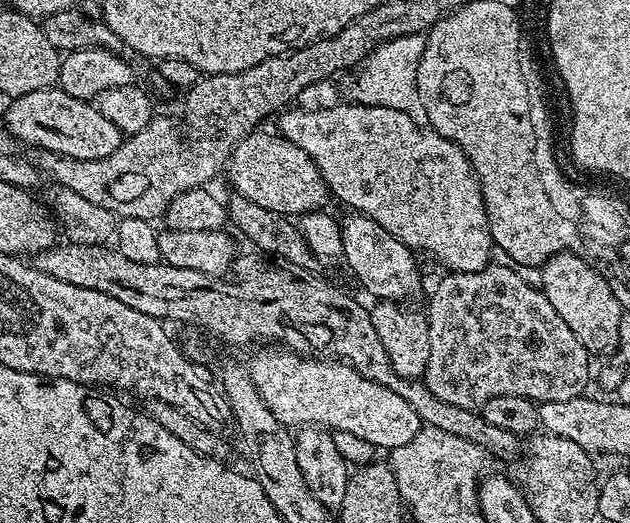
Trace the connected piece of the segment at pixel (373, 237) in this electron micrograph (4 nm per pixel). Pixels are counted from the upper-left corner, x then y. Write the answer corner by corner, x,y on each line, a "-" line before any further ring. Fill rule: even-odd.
357,212
347,213
347,218
341,219
343,234
343,252
341,257
346,260
346,266
352,273
358,277
358,282
374,297
374,300
385,300
388,302
405,303
405,298
414,298
418,294
418,289
422,286
422,278
418,275
418,266
414,263
416,258
415,251
409,246
403,244
400,240
396,240
396,236
392,236
392,232
388,232
384,228
380,228
380,224
376,224
376,220
372,220
368,216

